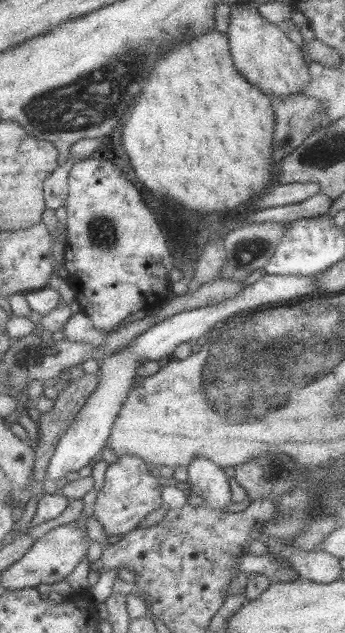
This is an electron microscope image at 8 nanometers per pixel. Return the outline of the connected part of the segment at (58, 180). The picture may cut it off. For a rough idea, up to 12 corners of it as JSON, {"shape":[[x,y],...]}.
{"shape":[[70,155],[42,182],[45,206],[56,210],[67,197],[70,167],[83,156]]}

